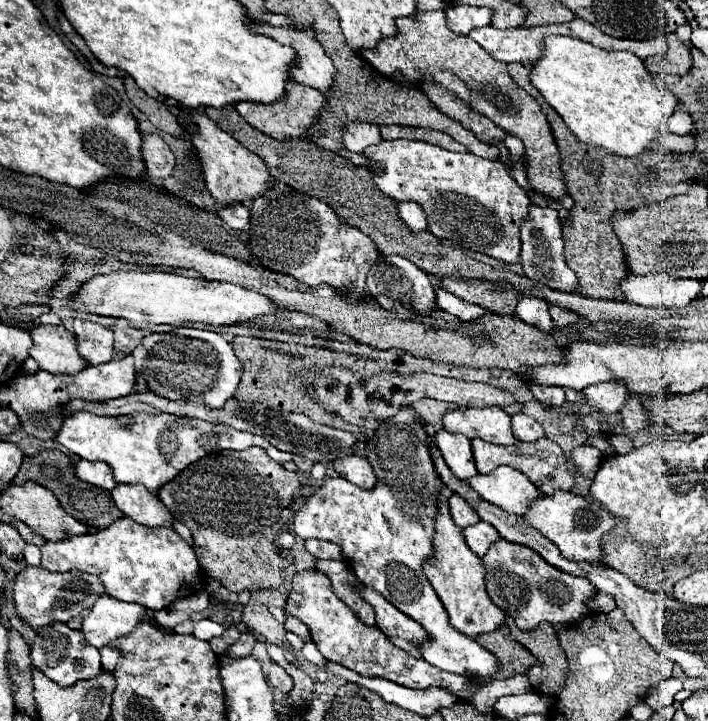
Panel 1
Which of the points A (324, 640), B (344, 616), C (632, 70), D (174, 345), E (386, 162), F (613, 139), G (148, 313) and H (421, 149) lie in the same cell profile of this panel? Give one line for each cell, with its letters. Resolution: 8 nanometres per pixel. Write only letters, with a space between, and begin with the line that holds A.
A B
C F
D
E H
G

